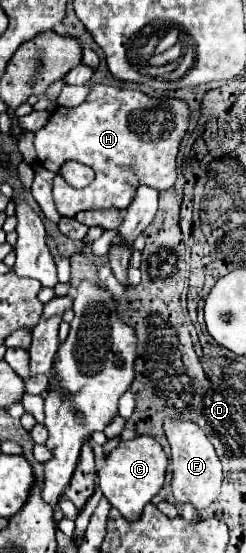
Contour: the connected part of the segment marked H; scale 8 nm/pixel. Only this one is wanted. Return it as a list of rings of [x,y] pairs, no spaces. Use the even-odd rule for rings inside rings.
[[[93,85],[89,97],[77,107],[57,107],[49,119],[49,123],[35,133],[35,149],[39,163],[55,173],[53,181],[53,199],[57,213],[61,217],[75,217],[85,209],[127,209],[135,199],[135,189],[139,185],[153,187],[157,191],[167,191],[177,181],[177,153],[181,139],[187,131],[191,119],[191,109],[183,99],[171,97],[149,97],[139,89],[121,89],[111,85]],[[67,161],[77,161],[89,165],[95,171],[95,179],[91,185],[83,189],[73,189],[63,175],[59,173],[61,165]]]

